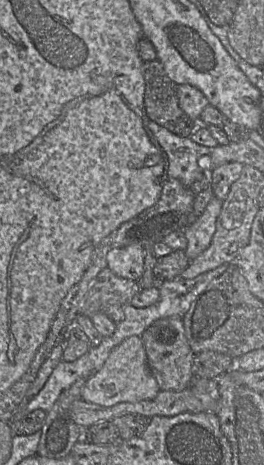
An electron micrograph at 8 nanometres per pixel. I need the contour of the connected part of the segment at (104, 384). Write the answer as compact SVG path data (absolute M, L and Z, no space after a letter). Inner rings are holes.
M131 336L116 346L102 368L87 379L81 391L81 399L88 403L112 407L120 403L152 400L159 391L157 381L148 366L141 337Z

